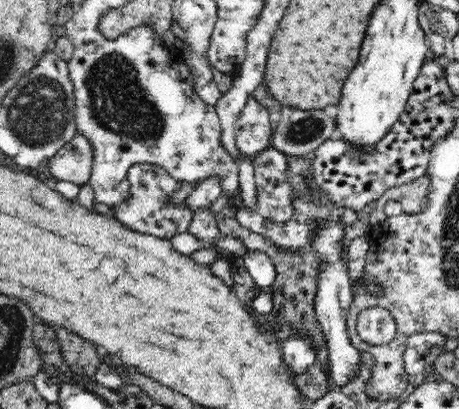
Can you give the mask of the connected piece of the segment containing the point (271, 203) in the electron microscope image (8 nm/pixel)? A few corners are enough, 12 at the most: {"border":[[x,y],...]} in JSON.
{"border":[[268,147],[251,157],[255,211],[294,220],[287,156]]}

